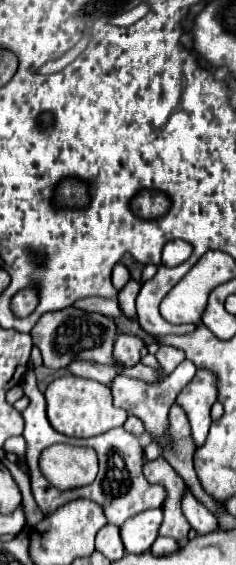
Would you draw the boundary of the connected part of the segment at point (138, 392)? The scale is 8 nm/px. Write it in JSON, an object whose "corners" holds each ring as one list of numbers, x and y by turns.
{"corners":[[184,360,166,380,158,382,158,384,146,384,142,380,134,380,128,376,118,376,112,382,112,396,114,396,114,404,118,408,124,408,128,414,138,416,144,422,146,432,152,436,152,440,160,442,162,438,166,438,170,422,168,422,168,410,174,404,176,396,180,394,180,390,194,378,196,374,196,366,190,360]]}

